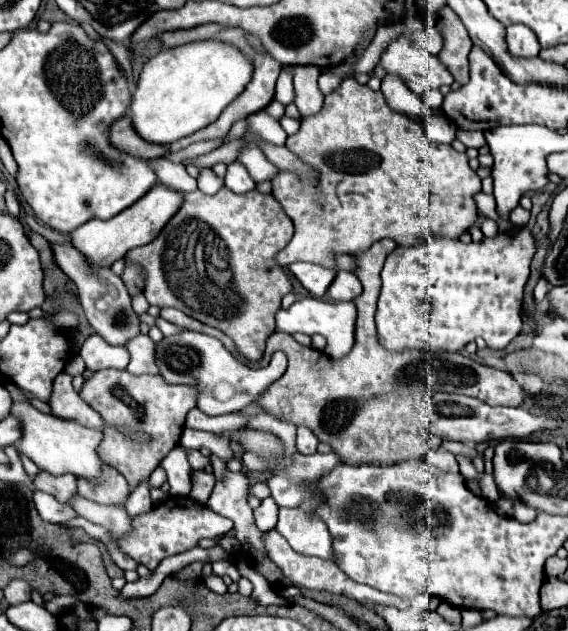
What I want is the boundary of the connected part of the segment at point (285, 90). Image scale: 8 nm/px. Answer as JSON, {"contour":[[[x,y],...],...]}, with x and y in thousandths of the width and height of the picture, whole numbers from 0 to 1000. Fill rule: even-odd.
{"contour":[[[504,113],[493,116],[493,122],[489,122],[489,135],[486,135],[486,154],[482,154],[482,157],[493,160],[493,163],[500,163],[500,166],[507,166],[507,163],[518,160],[514,117],[511,132],[511,128],[507,128],[507,116],[504,116]]]}

